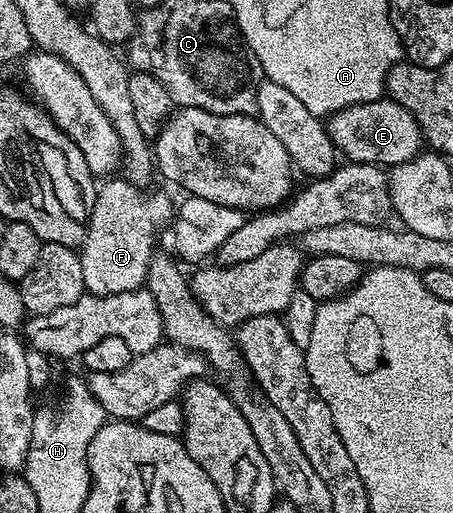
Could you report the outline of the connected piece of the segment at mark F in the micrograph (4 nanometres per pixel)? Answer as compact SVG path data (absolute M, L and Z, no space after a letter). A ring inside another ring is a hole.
M108 179L103 182L96 202L91 202L84 244L79 250L82 263L84 287L89 294L109 297L115 293L125 293L141 288L148 280L148 265L152 262L156 245L156 232L174 217L174 201L164 193L144 193L141 186L132 185L127 179Z

